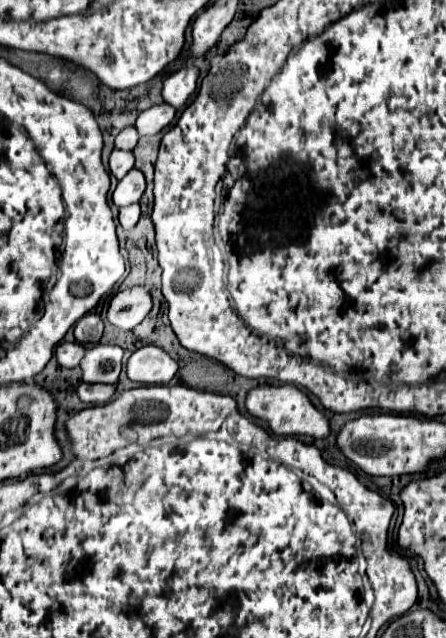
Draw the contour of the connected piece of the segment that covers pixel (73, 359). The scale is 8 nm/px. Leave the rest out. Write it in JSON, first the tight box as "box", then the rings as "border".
{"box":[56,341,86,367],"border":[[[74,341],[74,343],[62,343],[56,351],[56,357],[62,367],[76,367],[76,365],[80,365],[84,353],[86,353],[86,347],[82,343]]]}

